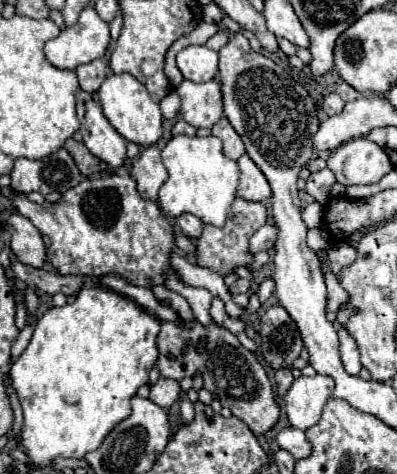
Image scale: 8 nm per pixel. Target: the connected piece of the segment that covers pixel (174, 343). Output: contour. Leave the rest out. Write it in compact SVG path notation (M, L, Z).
M161 321L161 333L157 337L159 345L159 359L157 367L163 377L181 381L183 377L193 377L197 371L203 375L203 387L221 401L223 407L231 409L235 417L245 421L245 425L255 435L265 435L279 419L279 407L275 403L273 385L257 361L257 357L245 349L239 339L229 333L225 327L211 323L207 329L201 327L197 321L193 327L181 323L175 327L173 323Z

